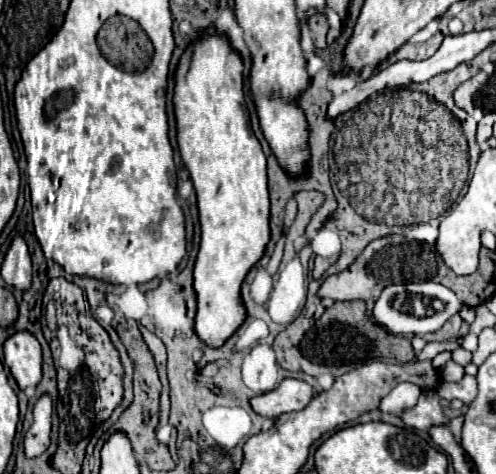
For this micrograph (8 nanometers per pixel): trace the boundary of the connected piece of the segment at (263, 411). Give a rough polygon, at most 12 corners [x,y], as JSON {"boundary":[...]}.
{"boundary":[[284,378],[278,388],[250,400],[266,418],[302,410],[314,398],[304,380]]}

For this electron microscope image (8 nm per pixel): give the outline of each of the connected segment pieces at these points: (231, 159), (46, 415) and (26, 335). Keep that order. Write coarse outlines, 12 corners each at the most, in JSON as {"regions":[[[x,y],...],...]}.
{"regions":[[[206,32],[176,68],[198,196],[196,336],[246,320],[270,242],[266,156],[242,60]],[[42,396],[24,436],[27,458],[50,446],[52,400]],[[30,332],[6,340],[4,362],[20,390],[42,380],[42,350]]]}

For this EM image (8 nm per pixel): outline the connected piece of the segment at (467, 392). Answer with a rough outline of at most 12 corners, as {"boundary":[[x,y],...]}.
{"boundary":[[464,376],[460,382],[444,382],[438,396],[462,400],[470,406],[476,398],[476,378]]}

